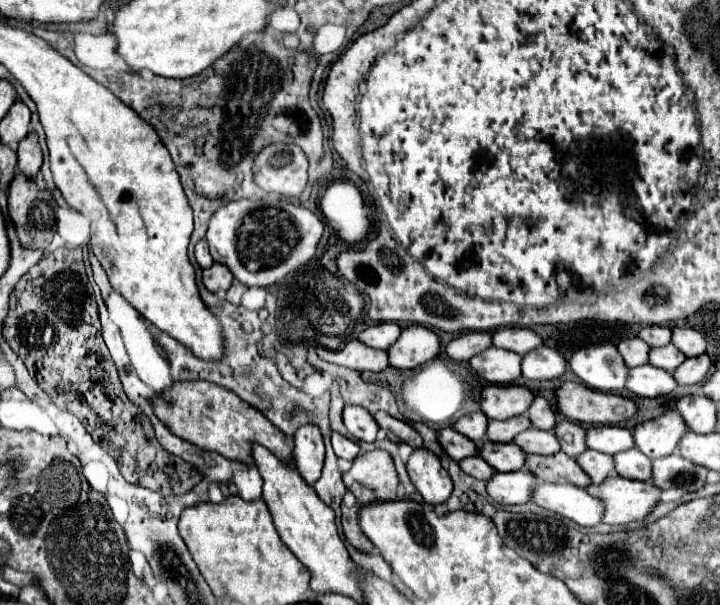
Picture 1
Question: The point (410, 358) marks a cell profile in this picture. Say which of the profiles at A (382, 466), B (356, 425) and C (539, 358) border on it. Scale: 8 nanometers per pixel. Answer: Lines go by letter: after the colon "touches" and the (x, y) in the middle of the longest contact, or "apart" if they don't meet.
A: apart
B: apart
C: apart

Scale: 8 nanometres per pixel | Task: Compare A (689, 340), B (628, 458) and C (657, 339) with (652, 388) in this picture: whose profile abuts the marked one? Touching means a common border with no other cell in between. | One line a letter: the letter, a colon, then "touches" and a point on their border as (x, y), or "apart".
A: apart
B: apart
C: apart

